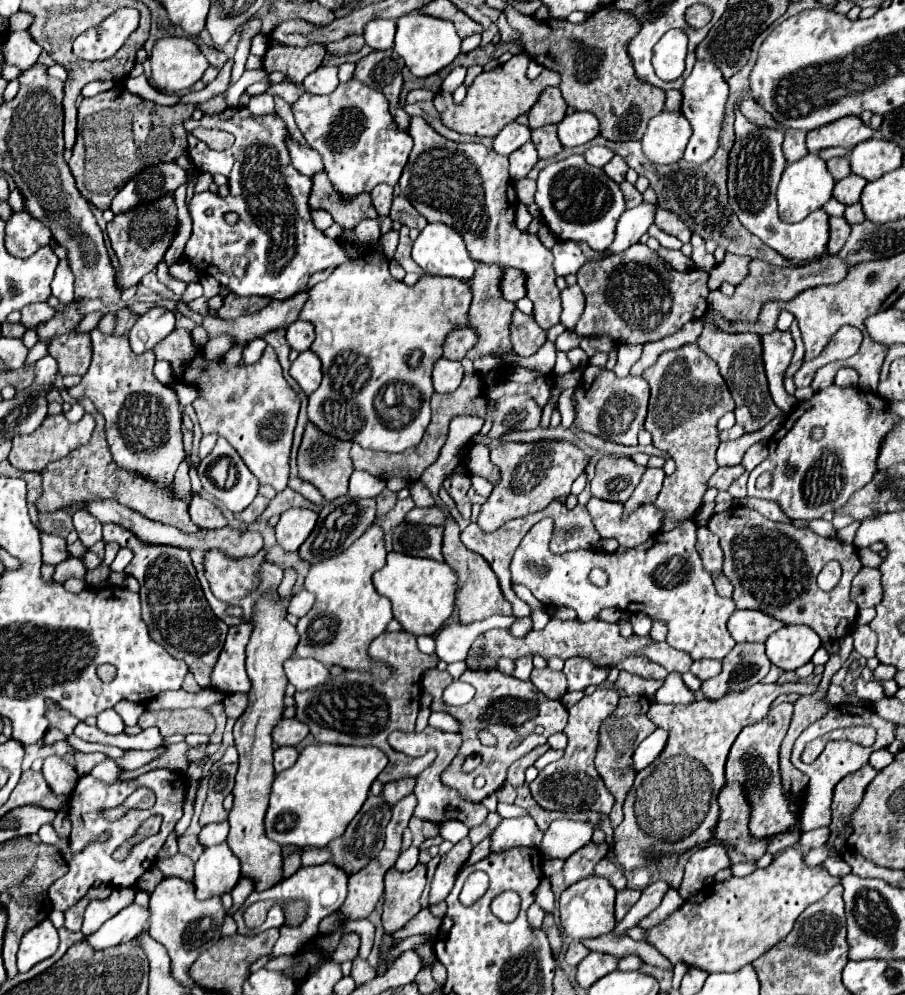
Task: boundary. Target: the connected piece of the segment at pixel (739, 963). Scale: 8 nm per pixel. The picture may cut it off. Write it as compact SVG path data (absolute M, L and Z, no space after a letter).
M790 846L778 854L768 868L756 870L744 878L706 884L672 916L650 928L648 942L672 964L684 962L708 974L736 972L784 940L794 928L796 918L810 904L824 898L836 884L840 884L840 880L830 876L826 868L806 866L802 862L802 852Z

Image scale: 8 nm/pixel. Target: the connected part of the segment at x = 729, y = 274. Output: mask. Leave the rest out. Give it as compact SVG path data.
M726 253L725 260L715 267L715 276L709 276L708 287L710 291L718 290L725 281L736 286L748 274L751 258Z

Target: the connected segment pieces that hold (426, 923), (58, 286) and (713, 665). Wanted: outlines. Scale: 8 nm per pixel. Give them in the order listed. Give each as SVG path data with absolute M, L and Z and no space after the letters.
M423 908L414 918L412 918L402 929L394 932L394 940L404 940L410 936L428 933L440 929L442 918L431 914L429 908Z
M60 260L58 268L56 268L56 276L52 280L52 294L62 302L62 304L70 304L74 300L74 276L68 268L66 260Z
M696 660L696 662L692 664L690 672L692 672L694 676L698 676L700 680L708 680L708 678L716 676L716 674L720 672L720 668L722 668L722 664L720 664L718 660Z

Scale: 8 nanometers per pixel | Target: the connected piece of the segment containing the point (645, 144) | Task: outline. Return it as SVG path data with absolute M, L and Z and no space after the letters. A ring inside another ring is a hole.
M662 112L648 122L648 130L640 142L648 160L656 164L674 164L682 158L690 136L692 128L680 112Z

